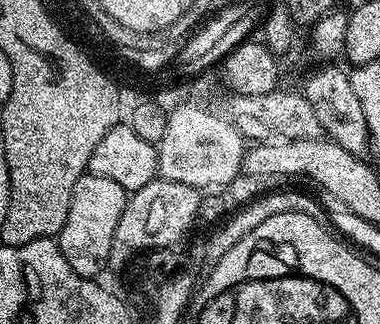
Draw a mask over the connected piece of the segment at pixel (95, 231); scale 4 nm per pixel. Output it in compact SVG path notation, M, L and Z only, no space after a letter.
M86 172L73 187L73 199L69 203L69 215L65 215L65 227L61 227L59 236L59 250L64 259L73 267L73 271L82 277L98 278L99 272L111 261L111 248L113 247L113 235L117 232L117 223L121 223L121 215L127 206L129 194L121 188L113 179L101 179L101 175L93 175Z

